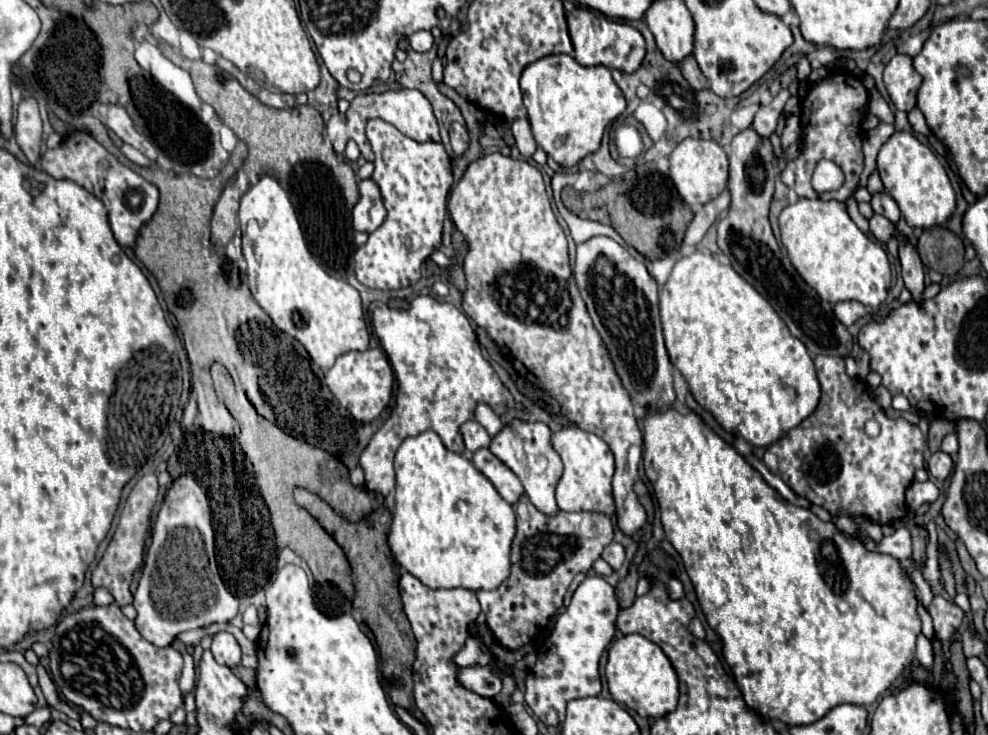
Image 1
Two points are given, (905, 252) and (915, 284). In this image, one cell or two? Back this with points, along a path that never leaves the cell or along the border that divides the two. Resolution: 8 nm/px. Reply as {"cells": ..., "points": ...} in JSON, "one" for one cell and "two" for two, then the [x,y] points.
{"cells":"one","points":[[915,275]]}

